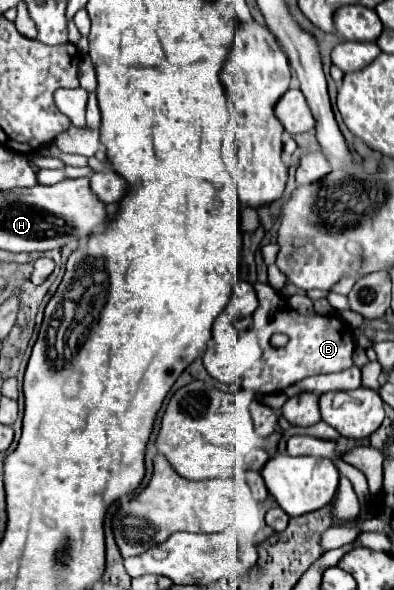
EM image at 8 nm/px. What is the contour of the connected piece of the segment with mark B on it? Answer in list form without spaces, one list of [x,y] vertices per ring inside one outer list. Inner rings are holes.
[[[282,308],[272,316],[270,324],[258,332],[258,342],[262,348],[262,358],[242,378],[242,386],[254,390],[256,394],[280,394],[284,388],[308,376],[342,372],[354,364],[352,354],[356,340],[340,316],[302,316],[292,308]],[[274,332],[288,334],[290,342],[284,348],[274,348],[270,344],[270,336]]]

